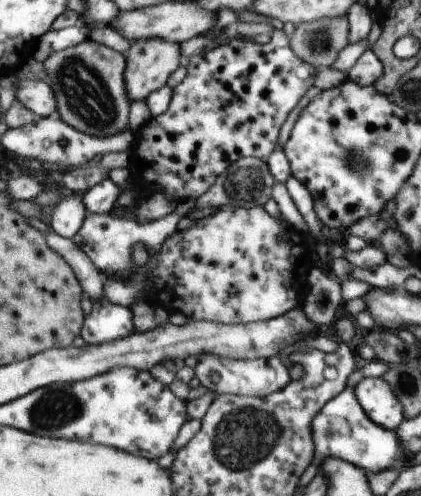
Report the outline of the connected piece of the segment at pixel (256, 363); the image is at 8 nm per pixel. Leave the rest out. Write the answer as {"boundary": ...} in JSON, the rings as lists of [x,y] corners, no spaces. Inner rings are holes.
{"boundary":[[[203,355],[197,358],[193,372],[198,378],[199,385],[206,391],[218,394],[236,394],[239,396],[260,398],[280,391],[291,380],[287,367],[284,367],[276,356],[268,359],[256,358],[255,360],[231,360]]]}

